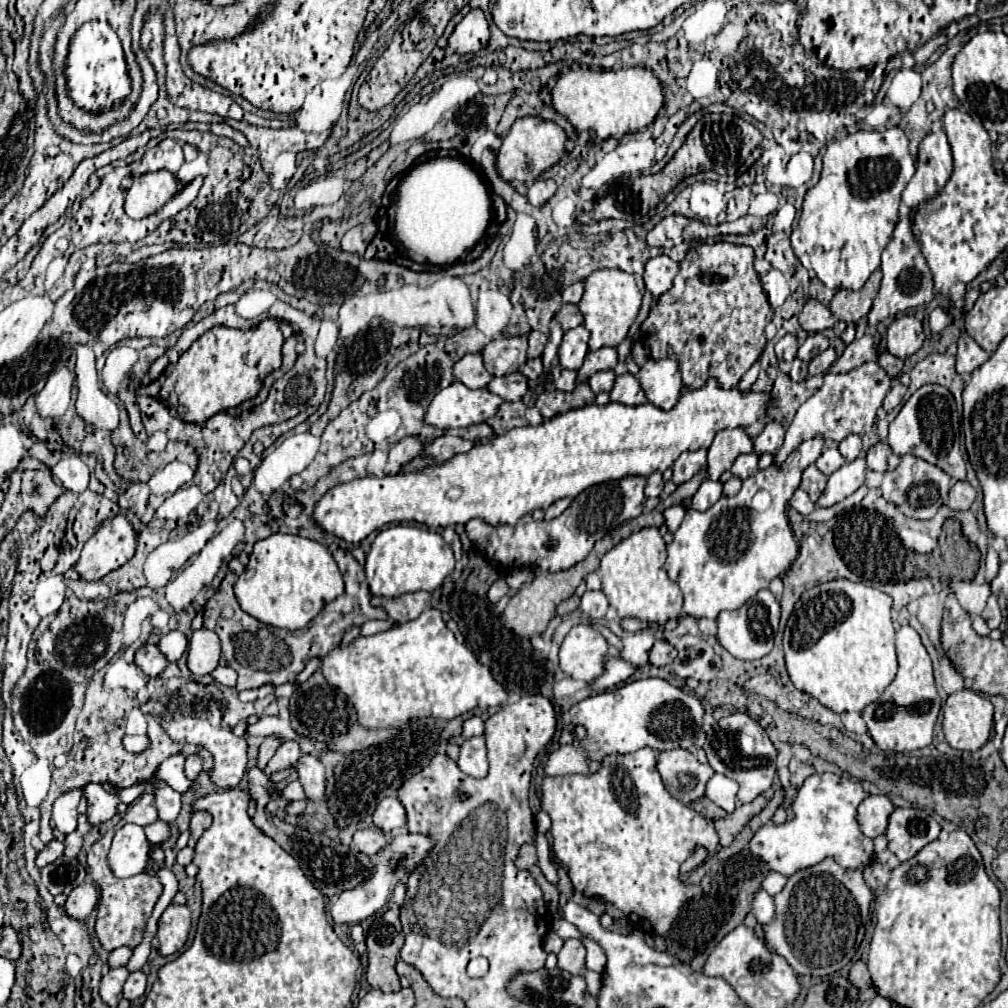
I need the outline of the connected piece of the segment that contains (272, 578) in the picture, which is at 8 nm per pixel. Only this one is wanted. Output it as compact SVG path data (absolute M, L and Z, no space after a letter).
M274 533L254 543L250 563L234 585L240 607L254 619L282 629L304 629L326 603L344 593L342 573L326 545L300 535Z

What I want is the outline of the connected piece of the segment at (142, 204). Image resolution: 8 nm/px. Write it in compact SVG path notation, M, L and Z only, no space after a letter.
M170 171L140 175L126 191L126 215L142 219L156 213L176 193L176 177Z

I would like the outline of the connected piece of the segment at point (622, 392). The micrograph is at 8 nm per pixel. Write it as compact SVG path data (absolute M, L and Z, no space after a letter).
M632 373L616 375L614 387L610 391L610 399L616 401L616 403L624 403L624 405L642 405L642 403L646 403L644 391L642 391L638 379Z

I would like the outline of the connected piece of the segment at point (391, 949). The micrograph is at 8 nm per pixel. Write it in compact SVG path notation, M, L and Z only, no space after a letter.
M388 909L382 917L376 917L368 937L368 969L366 979L374 989L384 993L400 991L400 979L396 975L396 959L404 945L404 931L400 925L400 909Z

